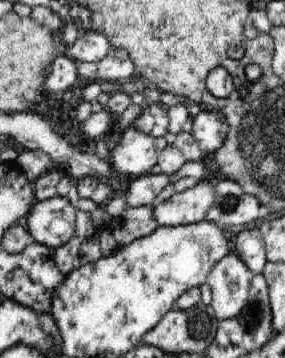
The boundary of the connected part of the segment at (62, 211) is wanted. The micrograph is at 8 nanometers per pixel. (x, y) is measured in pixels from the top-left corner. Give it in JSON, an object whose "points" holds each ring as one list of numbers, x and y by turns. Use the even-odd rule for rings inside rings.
{"points":[[67,197,36,201,24,224,35,242,57,248,75,234,76,209]]}

